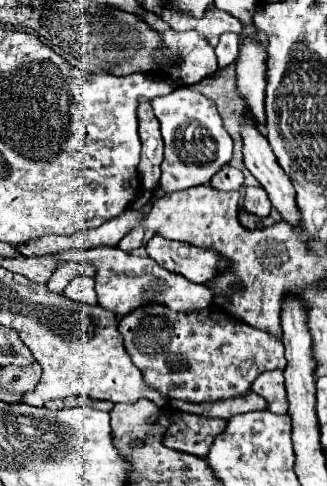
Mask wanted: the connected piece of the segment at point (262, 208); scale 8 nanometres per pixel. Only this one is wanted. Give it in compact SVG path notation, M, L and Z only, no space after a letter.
M249 186L249 188L245 190L243 208L245 208L249 214L261 216L261 218L269 216L271 202L269 202L269 196L267 196L267 192L265 192L261 186Z

